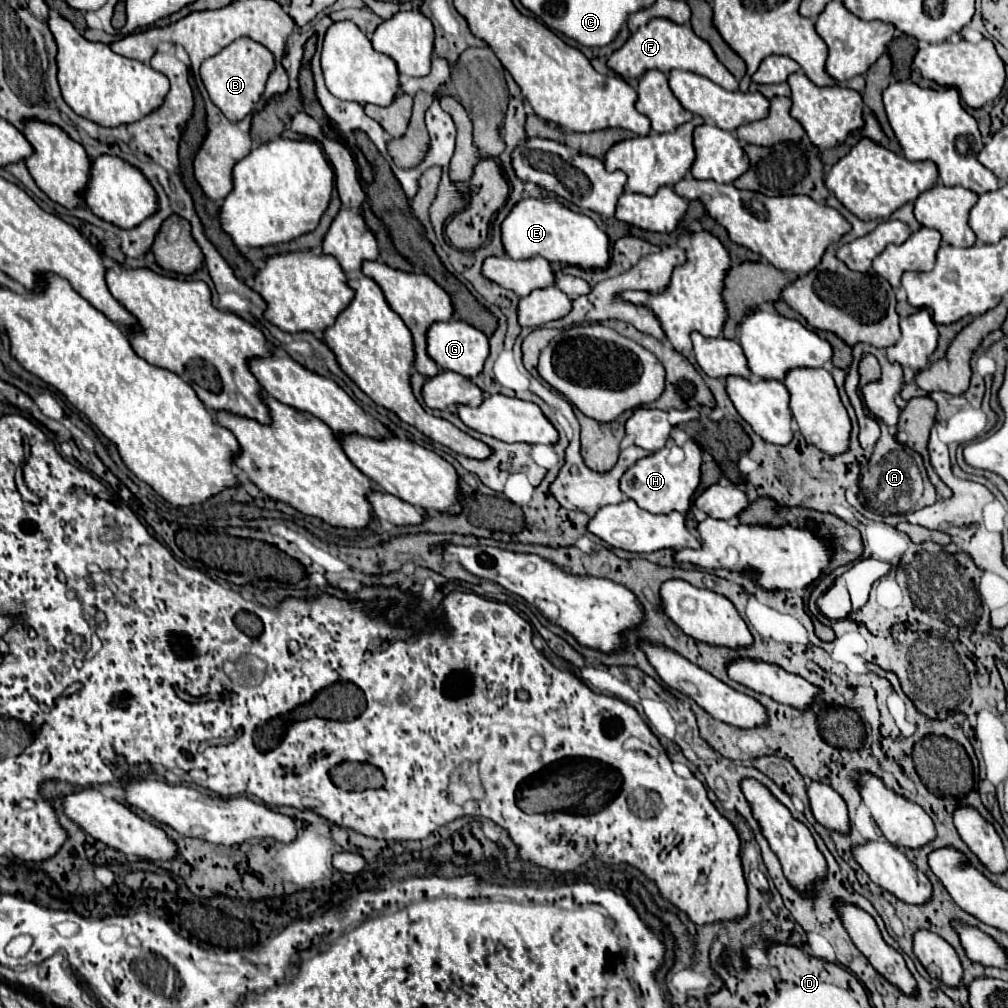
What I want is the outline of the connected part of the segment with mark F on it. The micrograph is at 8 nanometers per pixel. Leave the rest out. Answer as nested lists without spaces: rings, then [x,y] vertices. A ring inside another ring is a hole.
[[[651,19],[647,25],[639,27],[621,49],[613,51],[613,55],[607,59],[607,67],[623,79],[639,79],[639,75],[643,75],[647,69],[659,69],[663,73],[669,73],[671,69],[683,69],[703,75],[727,91],[737,91],[735,77],[719,63],[709,43],[699,39],[691,31],[691,25],[677,25],[669,19]]]

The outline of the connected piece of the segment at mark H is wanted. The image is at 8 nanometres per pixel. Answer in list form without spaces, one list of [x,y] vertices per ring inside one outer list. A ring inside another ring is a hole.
[[[669,439],[669,445],[665,445],[663,449],[639,459],[621,477],[619,487],[621,487],[623,495],[633,499],[641,509],[645,509],[649,513],[679,511],[679,513],[685,515],[689,505],[691,505],[691,499],[697,491],[697,485],[699,485],[699,467],[701,467],[701,449],[699,449],[699,445],[693,443],[693,441],[683,443],[683,461],[679,465],[671,465],[667,461],[671,445],[673,443]]]

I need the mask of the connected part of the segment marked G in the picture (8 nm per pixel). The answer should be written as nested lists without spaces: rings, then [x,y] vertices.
[[[439,321],[427,329],[427,355],[437,363],[441,371],[453,371],[463,377],[475,377],[481,373],[489,355],[487,337],[465,321]]]

